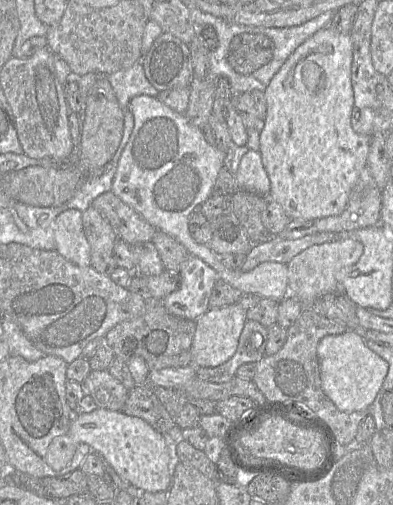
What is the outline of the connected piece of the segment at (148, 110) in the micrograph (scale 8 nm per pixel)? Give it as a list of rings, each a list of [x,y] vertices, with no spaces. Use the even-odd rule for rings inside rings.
[[[135,96],[129,108],[134,118],[134,128],[118,161],[111,191],[156,230],[181,243],[189,255],[202,259],[212,267],[219,279],[243,293],[253,293],[279,302],[287,298],[286,264],[263,262],[247,272],[230,269],[218,254],[208,245],[197,243],[189,232],[189,216],[197,205],[202,205],[212,195],[219,171],[224,167],[225,153],[211,144],[204,131],[191,124],[186,115],[172,110],[157,97]]]

